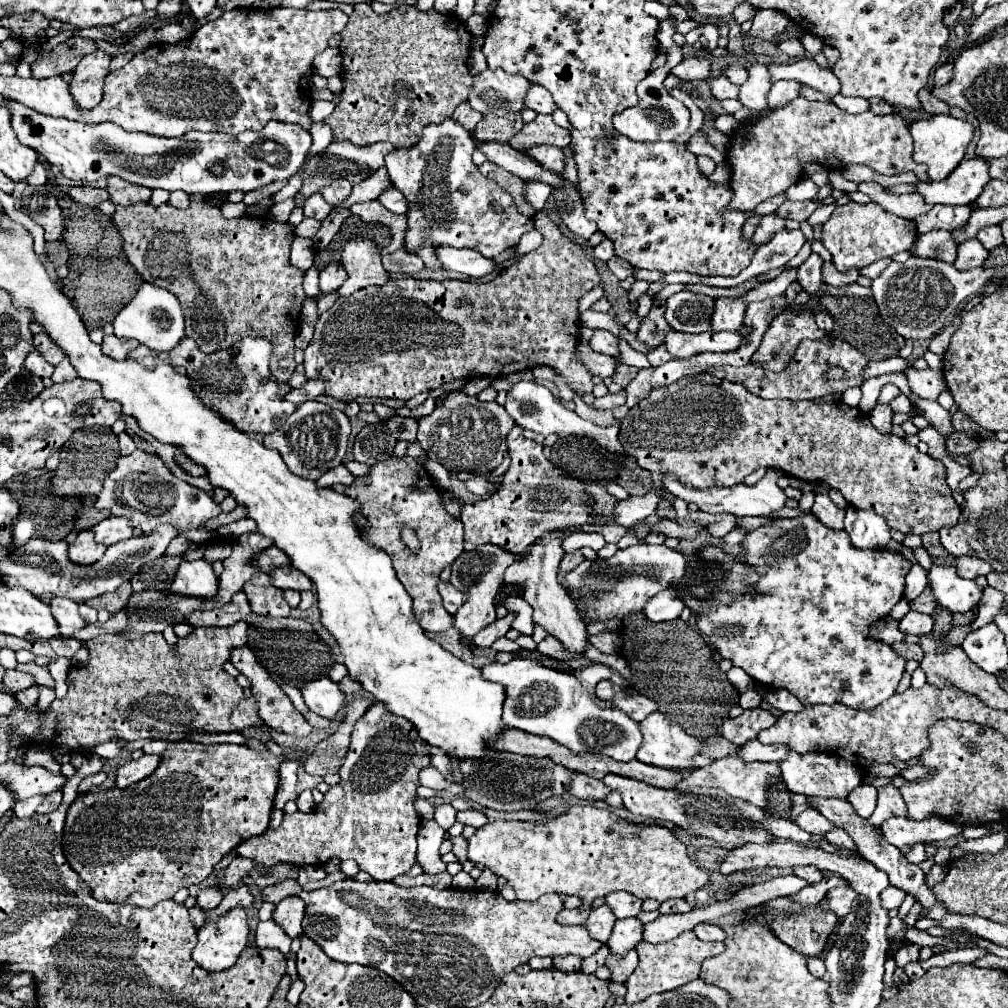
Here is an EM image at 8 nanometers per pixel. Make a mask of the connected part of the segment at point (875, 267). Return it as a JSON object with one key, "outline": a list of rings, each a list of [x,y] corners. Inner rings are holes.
{"outline":[[[891,258],[878,260],[867,267],[860,269],[860,274],[873,280],[874,278],[877,278],[891,262]]]}

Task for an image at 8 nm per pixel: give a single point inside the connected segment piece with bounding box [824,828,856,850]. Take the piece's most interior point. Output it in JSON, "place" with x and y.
{"place":[837,836]}

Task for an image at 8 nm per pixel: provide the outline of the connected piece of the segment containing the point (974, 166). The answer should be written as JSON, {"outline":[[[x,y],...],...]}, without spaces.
{"outline":[[[984,158],[962,160],[960,166],[940,182],[920,182],[916,190],[928,204],[972,204],[988,184],[988,162]]]}

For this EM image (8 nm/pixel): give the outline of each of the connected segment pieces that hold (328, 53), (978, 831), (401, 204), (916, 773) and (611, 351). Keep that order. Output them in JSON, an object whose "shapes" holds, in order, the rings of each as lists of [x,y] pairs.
{"shapes":[[[[326,48],[322,54],[314,58],[314,72],[324,78],[338,76],[340,70],[342,70],[342,58],[338,54],[338,48]]],[[[967,825],[965,828],[963,828],[962,831],[962,836],[969,840],[969,839],[977,839],[980,838],[984,835],[987,835],[988,833],[991,833],[991,829],[985,829],[985,826],[972,826],[972,825]]],[[[388,186],[388,188],[380,194],[378,202],[380,202],[384,208],[388,208],[388,210],[392,210],[392,212],[396,212],[396,214],[406,214],[406,210],[408,210],[408,202],[406,202],[404,194],[402,194],[398,188],[392,188],[392,186]]],[[[918,764],[909,767],[906,771],[903,770],[903,777],[910,782],[922,780],[926,774],[928,774],[928,770]]],[[[594,330],[592,338],[590,338],[590,348],[594,352],[600,352],[600,354],[608,354],[608,356],[618,356],[618,338],[608,332],[608,330]]]]}

